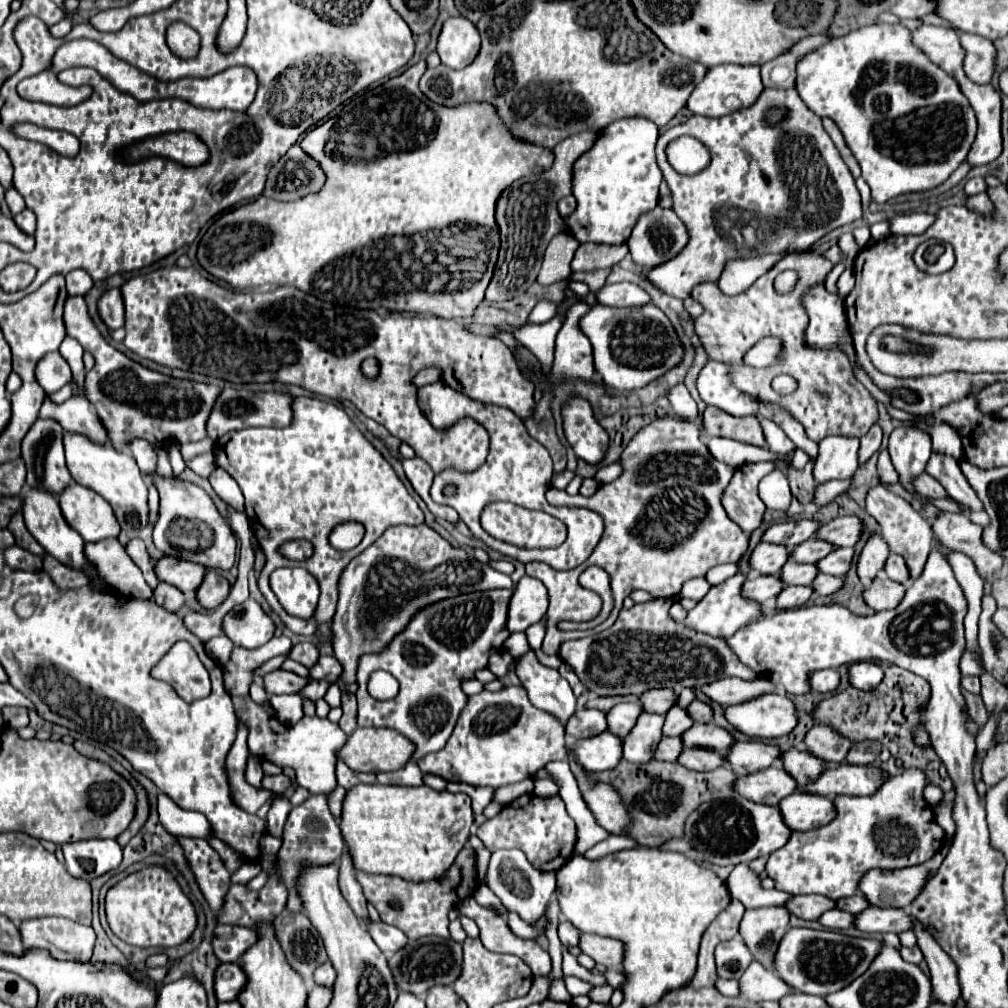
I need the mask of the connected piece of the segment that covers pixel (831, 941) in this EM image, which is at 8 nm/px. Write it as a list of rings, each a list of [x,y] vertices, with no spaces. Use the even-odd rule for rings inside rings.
[[[792,927],[780,941],[774,969],[796,991],[826,997],[838,989],[844,989],[846,985],[850,985],[850,981],[860,977],[868,969],[872,959],[876,957],[880,945],[882,943],[876,939],[860,939],[860,937],[854,939],[854,937],[832,933],[832,931]],[[838,951],[840,951],[840,957],[834,957],[834,953],[838,955]]]

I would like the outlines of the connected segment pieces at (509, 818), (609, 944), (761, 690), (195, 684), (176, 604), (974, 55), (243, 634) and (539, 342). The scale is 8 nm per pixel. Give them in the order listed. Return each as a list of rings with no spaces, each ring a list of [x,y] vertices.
[[[534,793],[520,795],[516,801],[504,805],[500,813],[488,821],[484,821],[476,835],[482,839],[488,851],[498,849],[522,849],[528,861],[540,871],[558,871],[564,863],[574,855],[578,829],[574,819],[568,815],[564,801],[560,795],[538,797]]]
[[[582,933],[578,947],[596,963],[602,963],[610,969],[622,969],[622,943],[620,941]]]
[[[718,679],[710,685],[704,685],[700,689],[708,699],[720,703],[722,707],[726,705],[736,705],[736,703],[742,703],[742,701],[748,701],[748,699],[754,699],[758,695],[764,695],[764,693],[770,693],[772,687],[766,679],[754,679],[754,681],[742,681],[742,679]]]
[[[178,641],[162,657],[162,661],[152,669],[152,677],[174,687],[186,703],[210,695],[208,671],[186,641]]]
[[[160,583],[154,589],[154,601],[162,605],[168,613],[176,613],[184,605],[184,593],[168,583]]]
[[[962,33],[960,41],[962,49],[966,49],[966,57],[962,63],[962,69],[966,69],[966,77],[970,77],[974,83],[990,83],[996,55],[992,41],[970,33]]]
[[[248,599],[224,617],[222,631],[236,647],[258,649],[272,639],[274,623],[254,599]]]
[[[556,317],[548,323],[528,325],[528,327],[522,327],[520,331],[514,333],[516,339],[540,359],[540,363],[546,371],[548,371],[552,357],[554,357],[554,339],[556,339],[558,329],[562,327],[562,321],[564,321],[564,317]]]

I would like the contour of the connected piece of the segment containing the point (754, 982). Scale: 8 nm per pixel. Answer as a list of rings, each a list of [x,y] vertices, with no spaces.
[[[754,961],[740,977],[740,993],[746,999],[752,999],[756,1003],[768,1000],[778,1001],[786,993],[790,993],[790,987],[776,973],[772,973],[772,970],[764,969]]]

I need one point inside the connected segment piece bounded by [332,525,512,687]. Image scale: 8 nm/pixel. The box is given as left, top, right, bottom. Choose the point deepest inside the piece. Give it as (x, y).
(381, 589)

